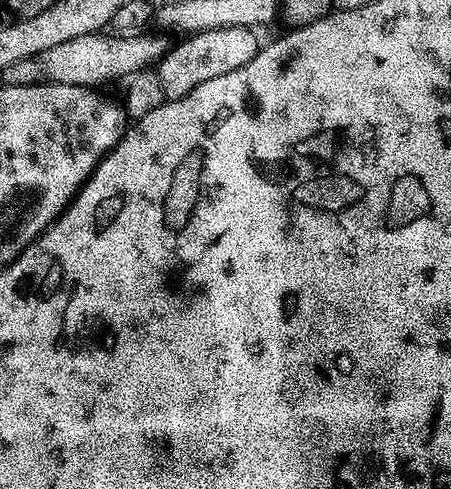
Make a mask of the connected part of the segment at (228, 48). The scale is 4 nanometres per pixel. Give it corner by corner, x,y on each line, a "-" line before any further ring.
247,26
219,28
190,35
178,41
181,43
177,46
172,45
161,56
156,69
166,99
173,101
182,98
207,80
213,80
216,76
227,76
227,72
243,68
243,64
247,64
247,60
251,60
257,54
259,49
257,34
256,29

